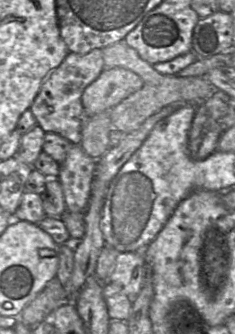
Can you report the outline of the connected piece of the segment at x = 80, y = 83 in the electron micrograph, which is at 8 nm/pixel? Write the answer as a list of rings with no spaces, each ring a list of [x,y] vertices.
[[[93,49],[85,54],[70,52],[45,79],[30,107],[37,125],[45,133],[53,132],[72,144],[80,144],[82,131],[88,120],[82,105],[82,94],[85,88],[99,77],[104,68],[102,49]]]

